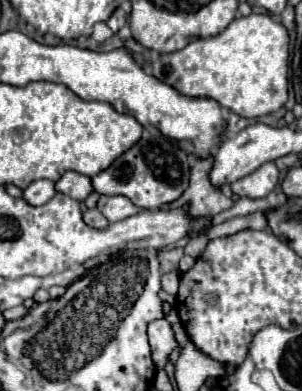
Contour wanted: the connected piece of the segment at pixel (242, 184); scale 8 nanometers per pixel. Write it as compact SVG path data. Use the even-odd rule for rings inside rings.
M264 163L254 173L234 181L232 193L238 197L250 197L250 199L262 199L268 197L278 183L278 167L274 163Z

